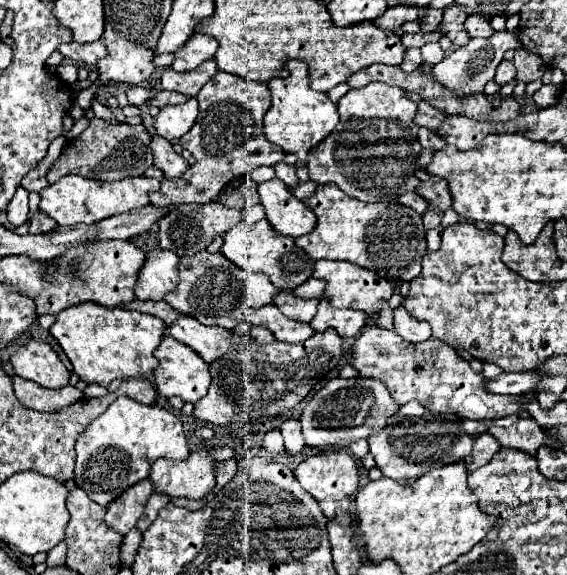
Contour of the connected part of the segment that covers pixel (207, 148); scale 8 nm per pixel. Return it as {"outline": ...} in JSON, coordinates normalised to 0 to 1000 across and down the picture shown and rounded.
{"outline":[[[381,125],[374,143],[360,146],[349,160],[353,198],[342,219],[317,240],[321,257],[335,261],[342,285],[314,313],[296,313],[286,306],[282,330],[265,334],[265,355],[300,358],[300,355],[363,355],[381,344],[381,337],[409,317],[416,306],[441,306],[455,289],[483,289],[501,275],[480,247],[466,240],[462,205],[476,188],[476,157],[466,143],[423,139],[402,125]]]}

